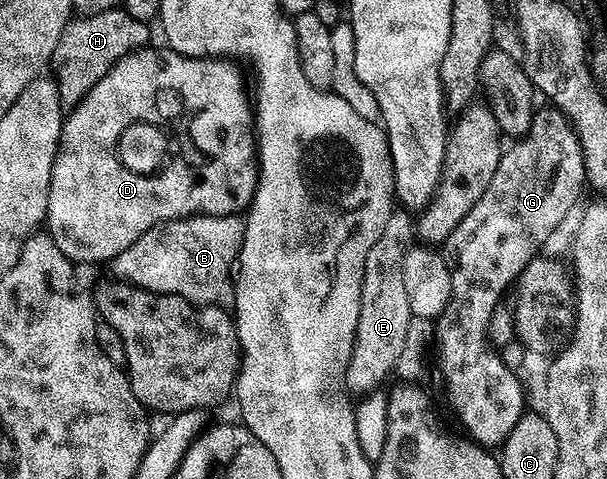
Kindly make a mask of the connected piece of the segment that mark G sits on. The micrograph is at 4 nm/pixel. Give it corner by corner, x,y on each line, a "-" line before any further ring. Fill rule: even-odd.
555,107
537,108
529,131
512,146
504,150
498,163
498,171
490,179
490,187
482,191
482,199
466,211
466,219
454,227
447,244
452,245
456,265
451,266
452,290
446,307
435,318
435,344
440,344
440,369
448,384
448,397
465,425
467,436
485,447
503,446
504,440
514,431
518,419
526,412
524,389
520,377
502,363
499,352
489,342
488,328
494,309
505,300
504,292
515,286
520,273
541,252
540,249
552,237
552,232
568,217
576,205
580,192
586,189
584,175
584,152
580,150
580,139
565,114

